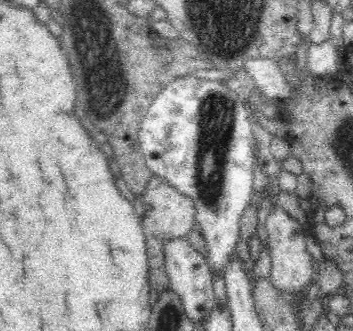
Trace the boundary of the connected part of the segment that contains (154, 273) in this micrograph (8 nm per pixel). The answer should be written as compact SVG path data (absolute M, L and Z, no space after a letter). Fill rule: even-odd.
M154 174L147 181L146 188L143 189L140 198L143 202L150 204L150 209L140 216L140 223L142 223L144 238L146 239L148 262L150 263L148 285L150 285L150 288L155 288L157 293L160 294L163 290L170 289L169 278L165 269L163 242L166 239L176 237L187 238L186 235L192 228L197 228L194 201Z

